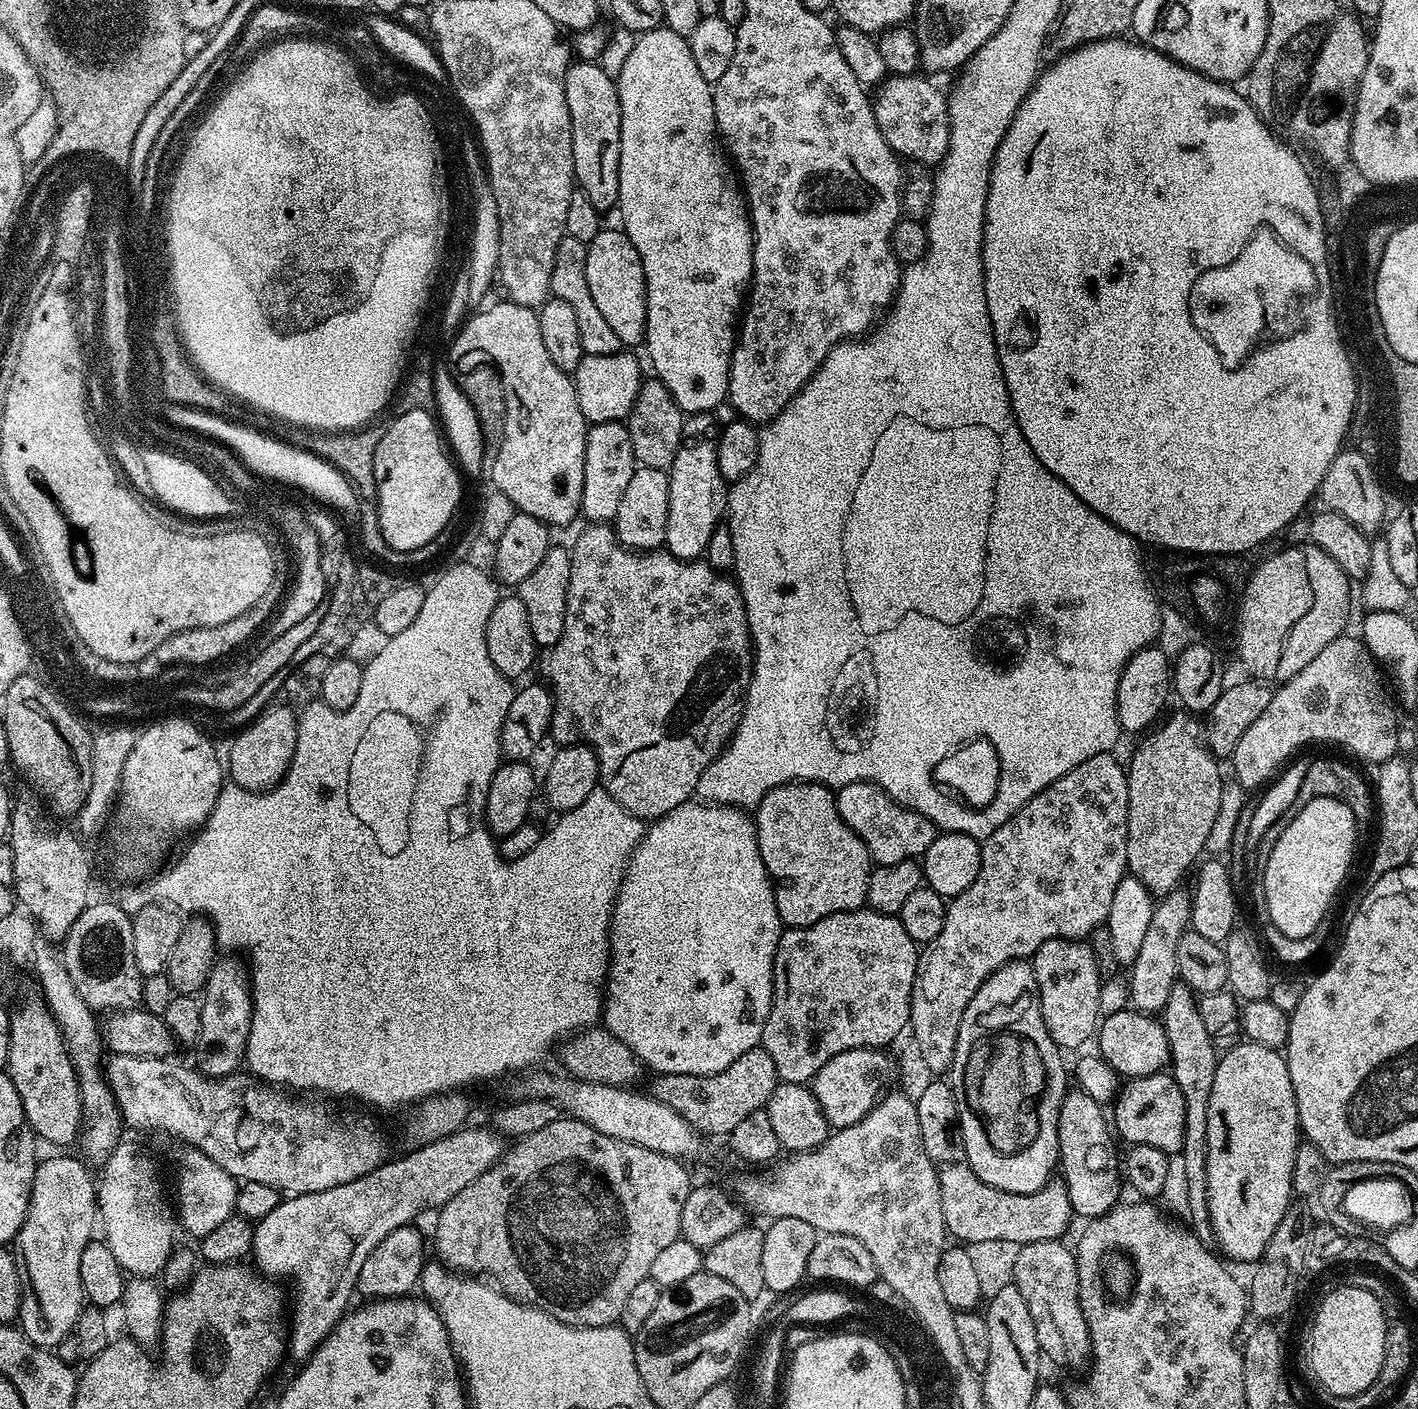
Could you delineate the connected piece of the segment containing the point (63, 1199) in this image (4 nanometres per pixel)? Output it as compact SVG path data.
M52 1156L49 1160L41 1159L37 1163L34 1170L34 1182L30 1190L30 1202L26 1210L26 1218L22 1222L22 1226L18 1230L14 1241L14 1255L16 1265L18 1266L18 1278L20 1279L20 1315L18 1317L18 1327L24 1332L25 1337L38 1347L54 1350L64 1338L74 1332L81 1310L86 1307L86 1297L82 1290L82 1250L86 1250L86 1246L91 1244L94 1239L94 1233L98 1228L98 1211L97 1211L97 1181L92 1180L92 1176L88 1173L89 1165L83 1159L75 1160L72 1156Z

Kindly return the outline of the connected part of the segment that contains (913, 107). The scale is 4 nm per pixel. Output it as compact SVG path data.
M924 74L889 75L884 83L875 89L872 109L878 122L878 130L882 130L882 138L886 138L897 156L908 162L936 166L944 159L950 146L948 98L945 89L940 89L927 79L931 80Z

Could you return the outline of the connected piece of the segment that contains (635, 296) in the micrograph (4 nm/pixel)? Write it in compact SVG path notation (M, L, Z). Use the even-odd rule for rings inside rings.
M601 227L600 233L588 243L588 253L586 254L586 282L590 286L590 294L597 304L598 310L606 318L606 323L614 329L614 334L618 334L621 345L632 346L628 344L645 343L646 334L646 274L642 270L642 258L638 250L634 250L634 242L619 227L608 228Z

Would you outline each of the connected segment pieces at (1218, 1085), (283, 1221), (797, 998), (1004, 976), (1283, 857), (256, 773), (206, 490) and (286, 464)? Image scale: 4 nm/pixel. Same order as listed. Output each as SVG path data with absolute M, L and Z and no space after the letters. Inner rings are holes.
M1233 1043L1225 1051L1229 1052L1216 1061L1210 1110L1206 1110L1206 1190L1215 1247L1229 1261L1241 1260L1251 1265L1263 1255L1278 1222L1293 1203L1291 1172L1294 1170L1300 1119L1288 1062L1283 1055L1277 1049L1261 1044L1239 1043Z
M465 1126L446 1138L421 1143L416 1146L420 1148L397 1160L385 1159L374 1170L362 1174L362 1178L354 1178L354 1182L342 1182L342 1186L330 1186L330 1190L318 1190L314 1194L289 1195L281 1199L280 1204L266 1214L266 1218L255 1221L250 1253L255 1271L277 1282L288 1279L296 1295L290 1300L290 1331L286 1336L286 1348L297 1362L307 1360L349 1311L356 1292L358 1273L366 1258L370 1258L370 1250L374 1250L382 1238L394 1234L394 1230L411 1225L415 1221L412 1219L423 1212L439 1210L443 1204L450 1202L450 1198L454 1198L454 1194L466 1190L474 1178L482 1178L490 1166L500 1161L506 1151L505 1137L488 1126L472 1127Z
M865 906L856 908L853 912L839 912L830 914L818 922L814 922L805 928L789 927L781 931L778 950L774 958L774 970L772 971L772 1005L770 1014L764 1023L760 1044L770 1054L770 1059L774 1061L776 1075L786 1084L808 1084L834 1058L834 1054L842 1054L842 1050L854 1050L855 1048L875 1048L883 1049L884 1044L888 1044L900 1031L909 1027L910 1002L912 1001L912 987L916 977L916 963L920 960L918 945L906 934L906 926L896 916L887 916L881 912L874 912Z
M1027 959L1002 965L970 998L954 1050L950 1083L956 1099L960 1143L974 1174L982 1182L1010 1194L1034 1194L1053 1179L1060 1163L1058 1114L1069 1091L1070 1072L1064 1069L1062 1050L1050 1038L1040 1009L1038 982Z
M1327 796L1314 798L1314 802L1302 806L1294 817L1294 822L1287 826L1278 842L1274 842L1274 850L1270 853L1269 862L1264 870L1265 876L1265 910L1267 923L1273 924L1292 940L1306 938L1307 935L1325 923L1324 915L1336 896L1336 891L1344 884L1348 876L1348 867L1352 864L1352 851L1356 848L1358 829L1354 822L1354 814L1343 799Z
M291 707L272 708L261 711L260 715L239 729L240 733L232 740L228 748L228 760L226 756L226 772L231 783L237 784L251 792L264 792L267 788L274 788L279 784L284 775L288 773L290 762L294 758L294 746L298 742L298 726L300 725L297 713L291 712Z
M128 440L109 441L108 449L118 468L126 472L127 470L130 472L141 470L146 474L146 480L153 494L176 512L194 518L218 520L218 512L224 512L226 508L234 508L233 502L222 492L218 484L198 465L194 465L183 456L177 456L164 448L139 445Z
M168 408L168 416L172 416L172 420L180 420L182 424L196 425L197 428L205 428L225 437L226 445L247 464L256 476L260 478L269 476L272 480L293 484L294 487L309 492L316 499L313 501L327 506L337 517L343 518L345 521L359 521L362 501L359 494L356 493L356 487L337 468L330 466L322 458L248 426L242 432L237 432L239 423L229 422L211 412L201 412L198 408L194 408L191 412L180 412L180 408Z

